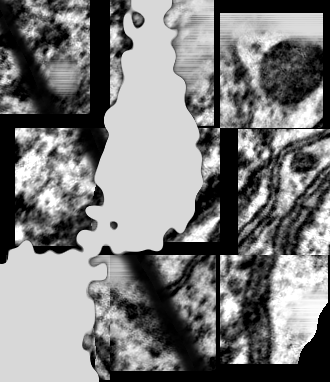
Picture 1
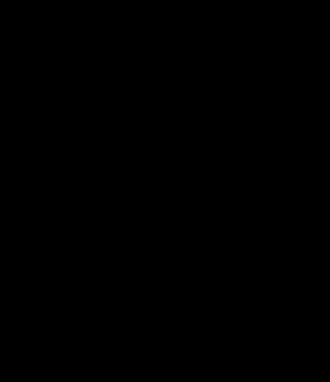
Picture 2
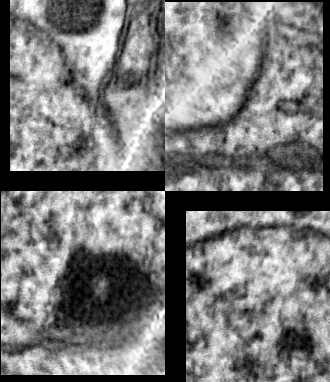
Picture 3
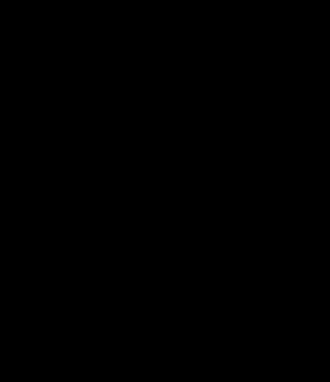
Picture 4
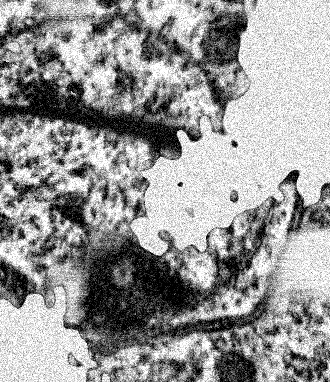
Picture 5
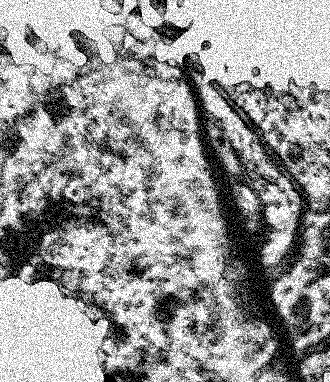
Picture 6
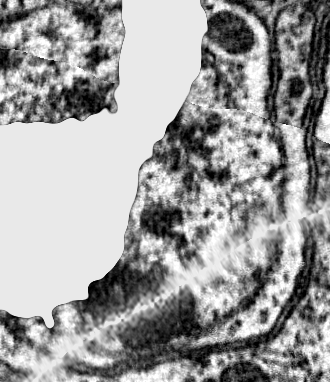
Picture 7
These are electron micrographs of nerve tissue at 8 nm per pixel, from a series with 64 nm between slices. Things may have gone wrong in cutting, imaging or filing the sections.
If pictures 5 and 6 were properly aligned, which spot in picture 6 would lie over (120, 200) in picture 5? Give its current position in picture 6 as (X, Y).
(192, 249)

